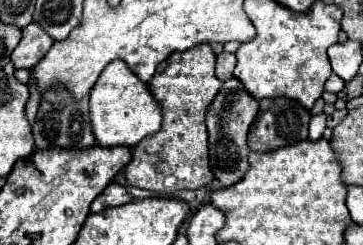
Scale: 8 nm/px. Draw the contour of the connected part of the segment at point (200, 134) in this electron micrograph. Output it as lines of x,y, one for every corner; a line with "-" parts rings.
196,45
188,51
172,53
156,75
150,79
148,89
162,109
162,127
158,133
138,143
132,151
130,163
124,167
124,177
130,185
154,193
172,195
182,189
200,189
212,183
214,175
208,163
208,135
204,115
216,97
222,81
214,75
214,53
210,45

